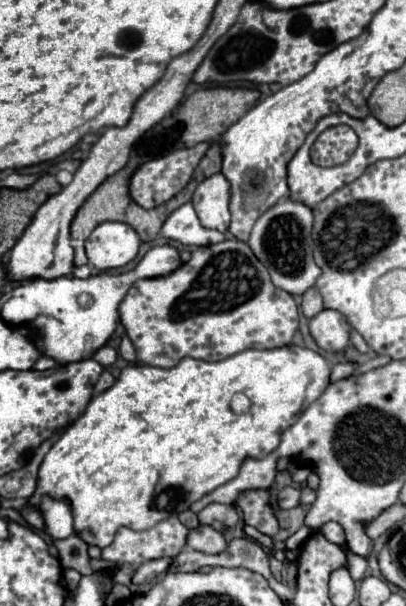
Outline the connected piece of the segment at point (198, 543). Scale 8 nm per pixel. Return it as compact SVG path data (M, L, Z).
M199 526L189 532L187 546L193 550L199 550L203 554L221 554L227 548L227 542L221 532L217 532L211 526Z

